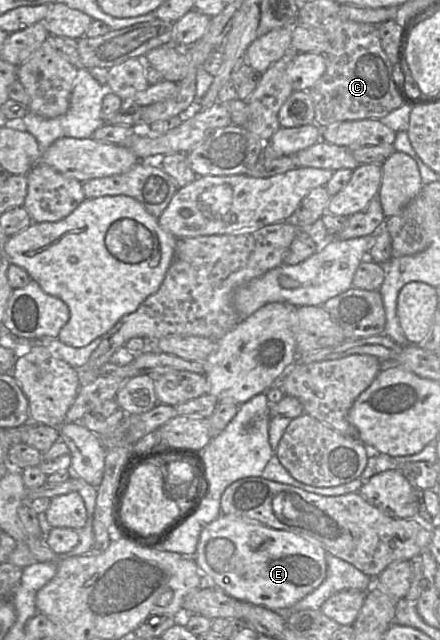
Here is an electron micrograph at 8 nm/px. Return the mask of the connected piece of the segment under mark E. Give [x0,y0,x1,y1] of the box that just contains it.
[193,514,327,610]

